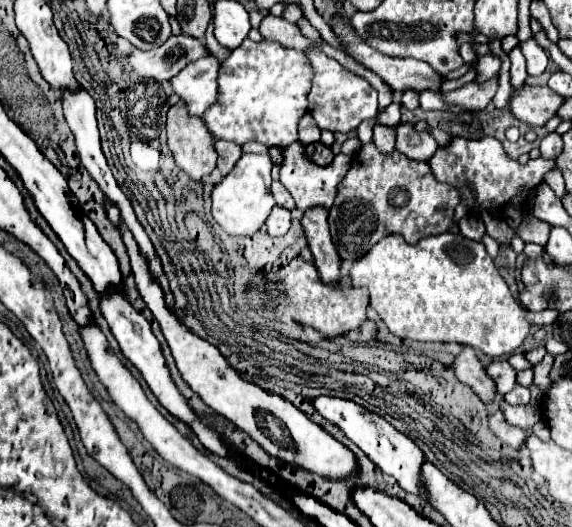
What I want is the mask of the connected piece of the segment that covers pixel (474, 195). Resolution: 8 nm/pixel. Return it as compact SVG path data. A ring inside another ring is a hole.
M452 137L450 145L446 149L440 147L434 153L434 157L428 161L428 165L432 167L432 173L438 181L450 183L460 191L460 197L468 201L470 209L474 207L474 203L488 209L490 203L496 203L500 207L508 205L520 189L526 189L526 191L534 189L542 181L544 173L556 165L556 161L538 157L538 159L530 159L526 165L522 165L518 161L512 161L504 153L502 143L496 141L494 137L484 137L484 139L476 139L476 141ZM466 183L470 183L470 187L466 187Z

